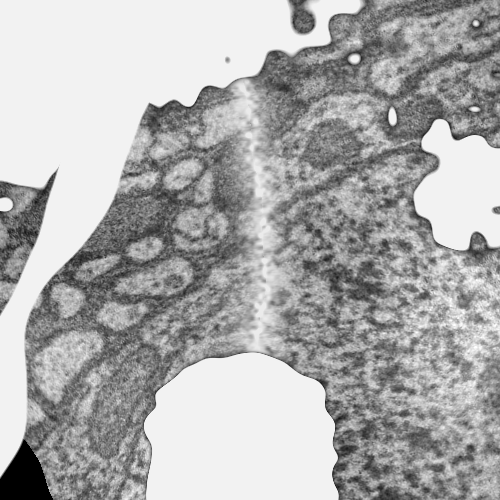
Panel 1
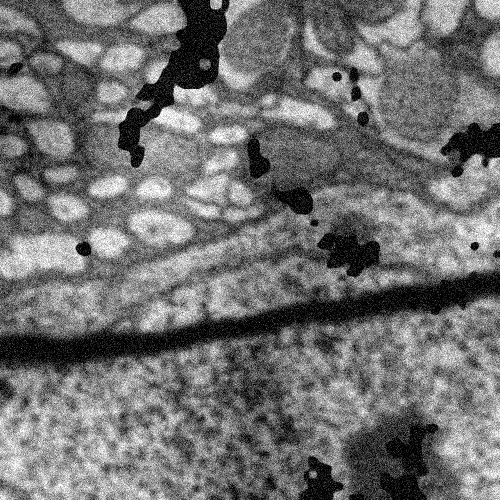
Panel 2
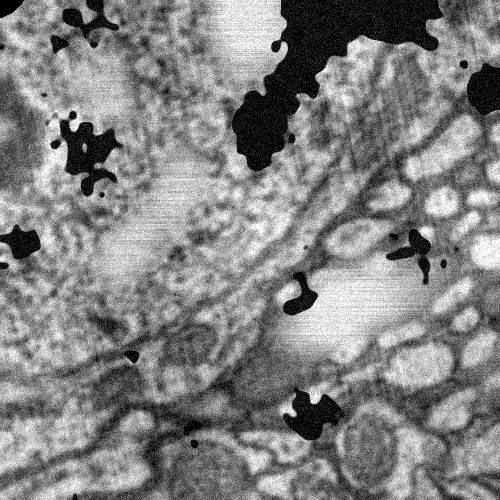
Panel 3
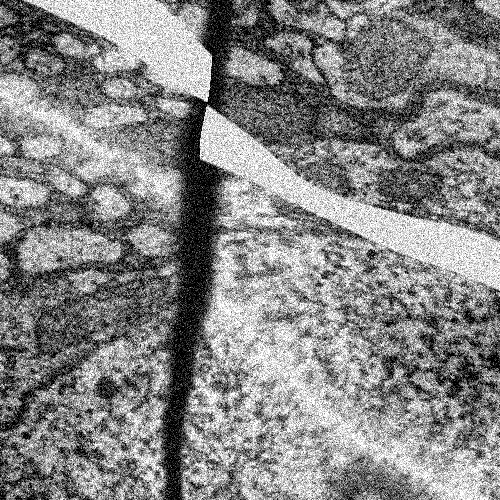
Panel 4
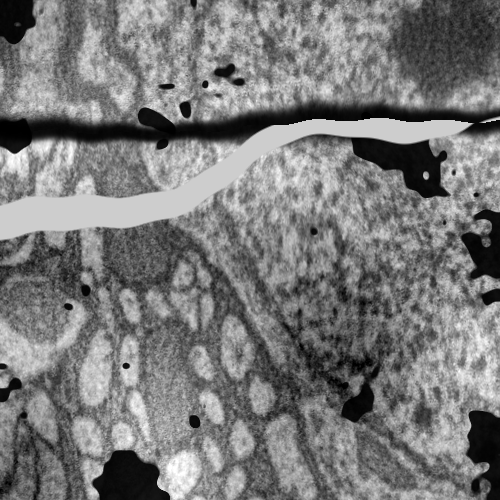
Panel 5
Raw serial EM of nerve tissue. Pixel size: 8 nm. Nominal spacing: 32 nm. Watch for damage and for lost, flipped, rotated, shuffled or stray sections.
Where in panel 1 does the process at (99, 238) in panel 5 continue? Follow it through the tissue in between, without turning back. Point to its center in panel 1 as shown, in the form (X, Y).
(222, 122)

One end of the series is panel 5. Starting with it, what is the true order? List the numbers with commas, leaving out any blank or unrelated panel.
5, 2, 3, 4, 1

